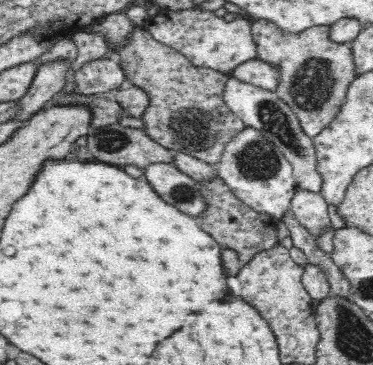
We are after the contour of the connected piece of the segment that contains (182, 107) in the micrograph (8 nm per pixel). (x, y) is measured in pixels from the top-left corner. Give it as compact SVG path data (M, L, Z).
M143 24L136 26L129 44L115 58L128 78L126 84L139 86L149 93L149 106L142 116L145 132L157 144L209 164L221 160L225 145L232 139L231 136L237 134L233 128L225 128L223 134L223 126L217 120L219 112L223 114L230 109L224 101L224 88L229 74L189 63L181 53L155 39Z

